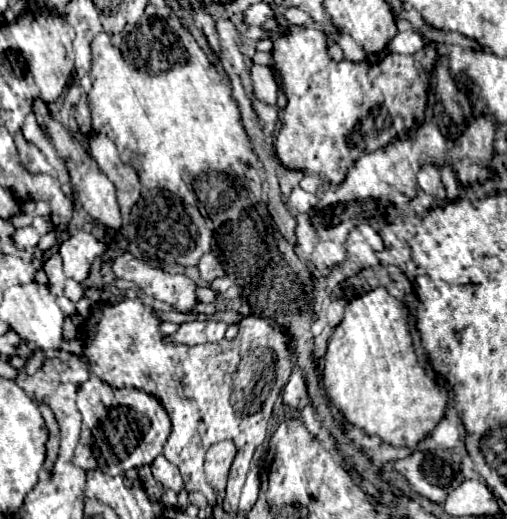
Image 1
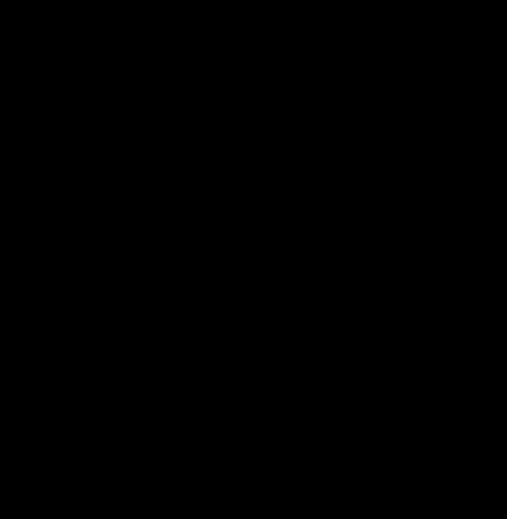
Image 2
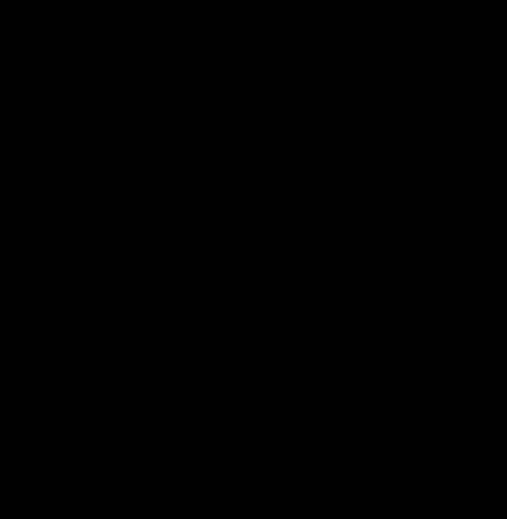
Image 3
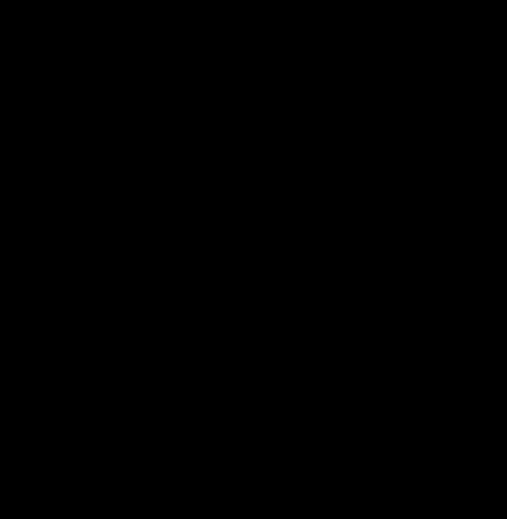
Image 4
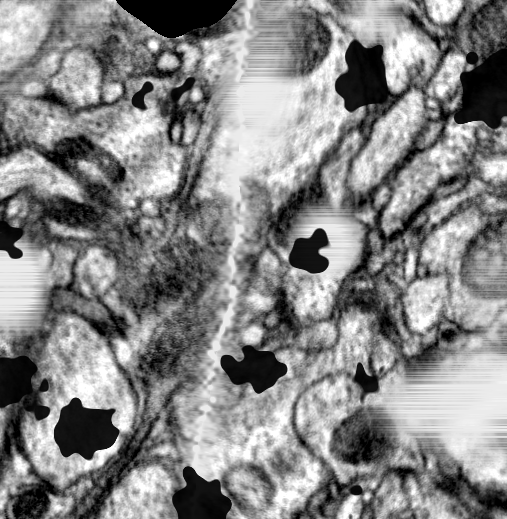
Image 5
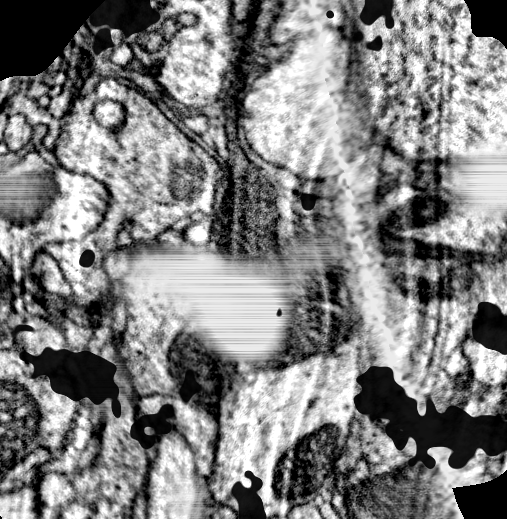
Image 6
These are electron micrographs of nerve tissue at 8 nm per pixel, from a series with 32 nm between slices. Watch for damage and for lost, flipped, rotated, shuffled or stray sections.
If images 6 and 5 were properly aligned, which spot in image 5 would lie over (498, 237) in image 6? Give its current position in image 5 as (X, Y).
(15, 155)

